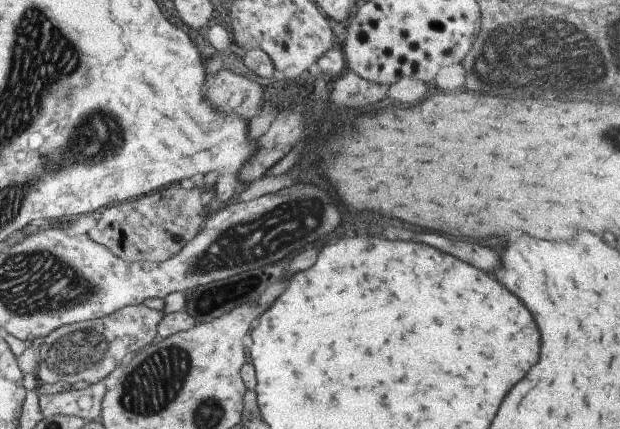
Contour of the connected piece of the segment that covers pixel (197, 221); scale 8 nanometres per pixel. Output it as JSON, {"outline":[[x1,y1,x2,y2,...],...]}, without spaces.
{"outline":[[178,184,161,187,112,206,107,206,94,227,86,234,93,242,108,248,112,255,127,262,161,262,174,255,201,229,207,210,196,186,183,189]]}

